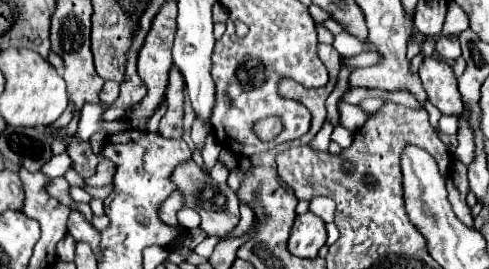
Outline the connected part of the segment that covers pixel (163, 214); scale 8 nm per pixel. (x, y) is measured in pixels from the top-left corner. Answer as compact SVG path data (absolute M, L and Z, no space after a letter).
M174 191L158 209L158 217L162 223L170 225L170 227L180 227L178 225L178 219L176 219L176 213L178 209L182 209L182 195L178 195L178 191Z

